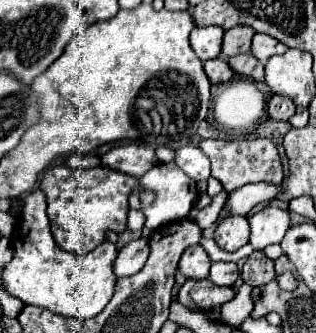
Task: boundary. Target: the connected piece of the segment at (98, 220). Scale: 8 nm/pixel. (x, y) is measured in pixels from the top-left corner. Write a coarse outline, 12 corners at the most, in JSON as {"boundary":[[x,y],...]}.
{"boundary":[[45,169],[55,243],[83,255],[127,229],[137,179]]}

